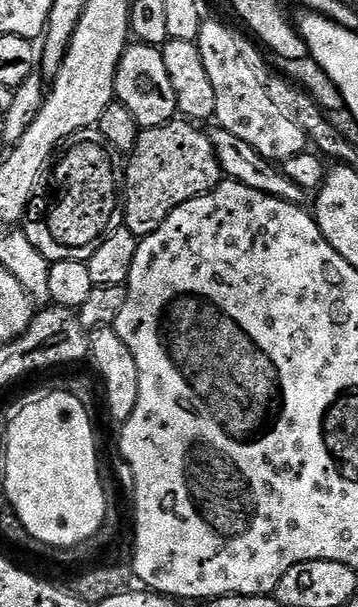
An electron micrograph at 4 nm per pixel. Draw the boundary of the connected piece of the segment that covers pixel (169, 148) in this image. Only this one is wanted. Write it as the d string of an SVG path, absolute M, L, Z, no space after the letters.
M174 118L168 124L137 133L137 141L128 153L129 165L123 168L123 224L138 238L150 236L183 202L204 196L222 183L219 158L209 141L208 131L200 132L196 123Z

